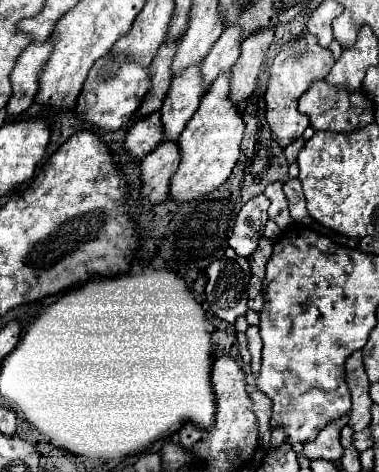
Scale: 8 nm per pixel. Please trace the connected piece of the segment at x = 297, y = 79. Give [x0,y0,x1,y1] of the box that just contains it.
[265,39,335,147]

